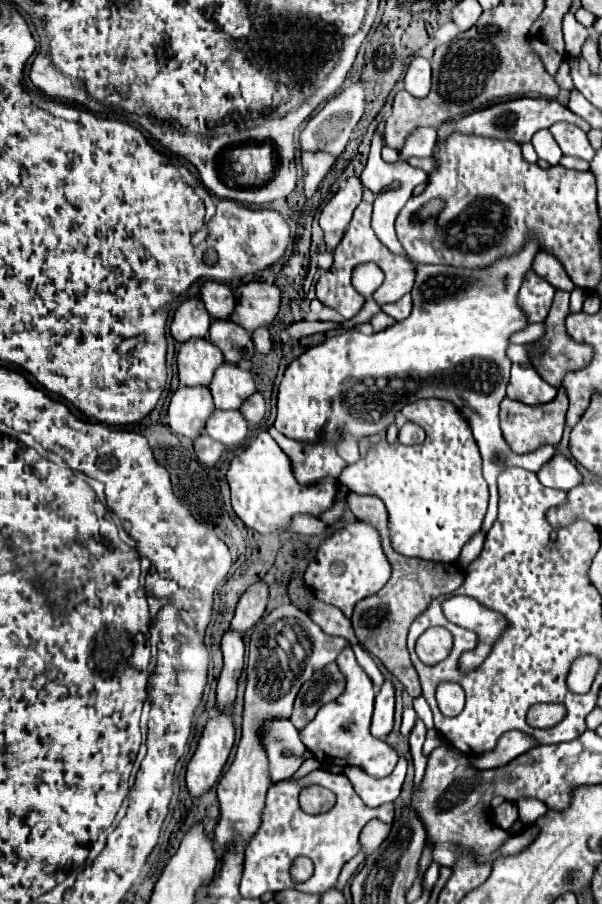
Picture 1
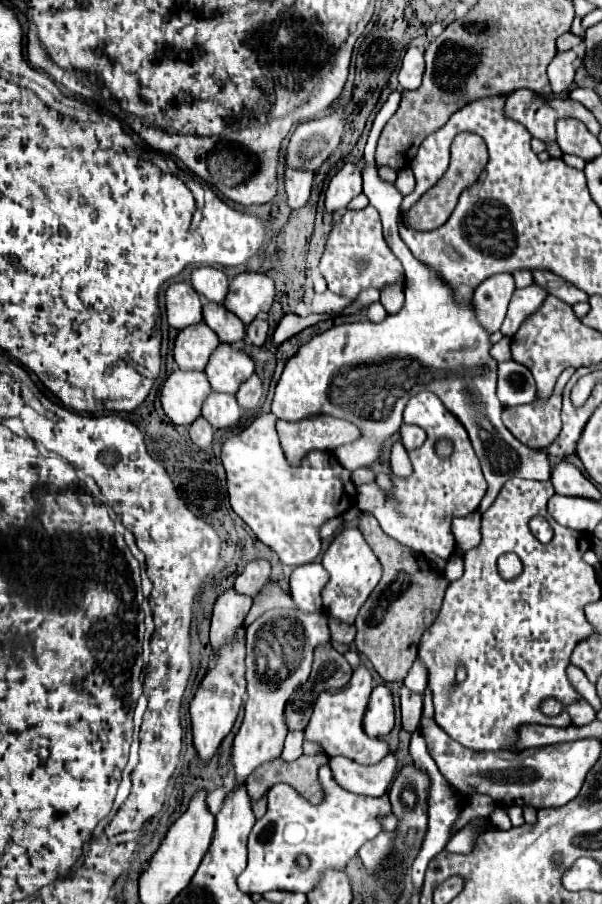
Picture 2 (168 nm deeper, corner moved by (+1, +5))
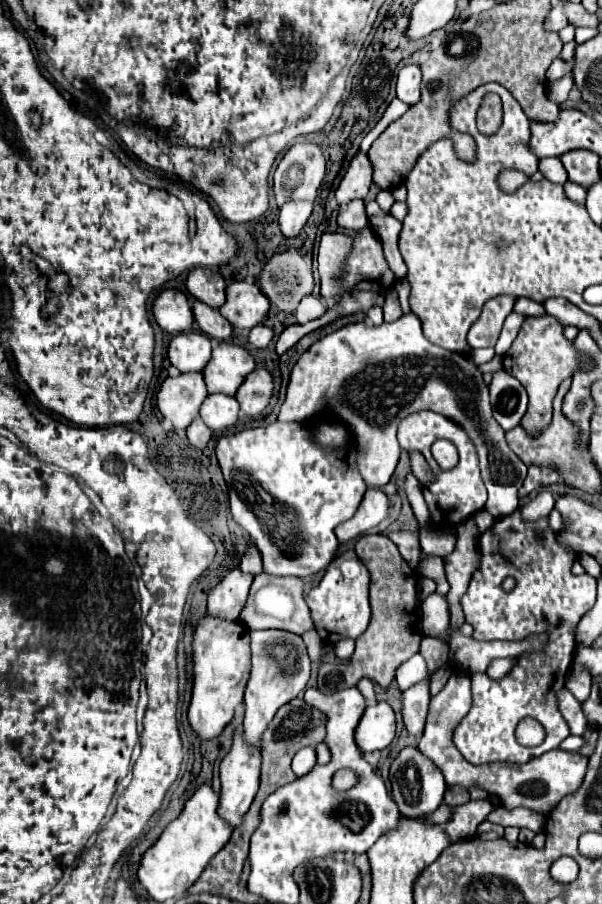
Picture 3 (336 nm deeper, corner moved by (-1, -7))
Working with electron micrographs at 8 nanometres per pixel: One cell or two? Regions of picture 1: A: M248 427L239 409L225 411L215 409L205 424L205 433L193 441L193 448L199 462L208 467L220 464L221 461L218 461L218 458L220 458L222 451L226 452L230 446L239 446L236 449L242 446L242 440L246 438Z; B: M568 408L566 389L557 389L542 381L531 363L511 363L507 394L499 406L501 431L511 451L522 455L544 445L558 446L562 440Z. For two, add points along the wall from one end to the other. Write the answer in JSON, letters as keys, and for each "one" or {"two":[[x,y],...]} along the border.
{"A":{"two":[[205,434],[219,441],[226,449]]},"B":{"two":[[557,389],[552,399],[536,405],[528,405],[506,397]]}}

